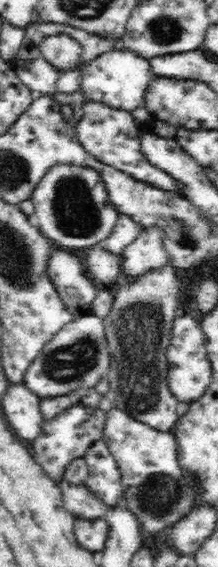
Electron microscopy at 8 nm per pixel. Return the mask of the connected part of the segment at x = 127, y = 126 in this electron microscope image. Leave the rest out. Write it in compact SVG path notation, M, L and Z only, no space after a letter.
M86 100L82 104L83 114L78 121L76 129L78 139L82 141L83 146L98 156L105 164L116 166L123 172L128 172L131 176L144 180L149 184L155 185L155 188L161 188L166 192L173 192L179 196L185 197L183 185L170 172L153 164L145 152L142 151L143 133L139 128L141 122L135 119L131 111L125 111L113 108L108 104Z

